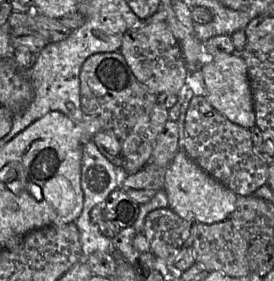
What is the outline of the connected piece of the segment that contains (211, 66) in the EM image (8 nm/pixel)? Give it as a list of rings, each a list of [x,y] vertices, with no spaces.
[[[240,53],[218,54],[216,56],[209,57],[205,64],[201,67],[200,76],[195,77],[197,79],[201,79],[205,88],[206,99],[219,113],[227,117],[233,123],[244,128],[252,129],[256,126],[254,102],[248,81],[248,69],[246,62]]]

